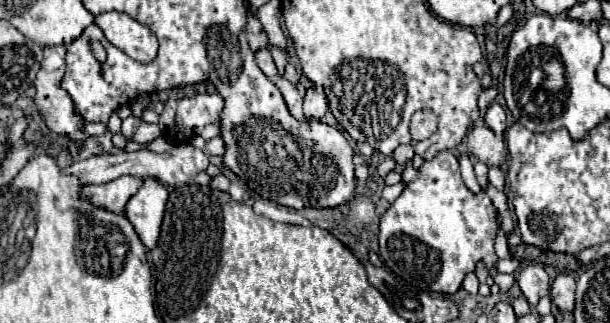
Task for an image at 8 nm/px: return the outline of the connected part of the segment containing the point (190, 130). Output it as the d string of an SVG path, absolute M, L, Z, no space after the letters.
M202 92L190 98L178 98L174 126L166 132L166 138L174 144L188 144L190 138L212 122L220 122L224 100L218 92Z

